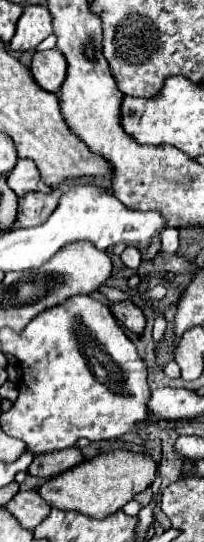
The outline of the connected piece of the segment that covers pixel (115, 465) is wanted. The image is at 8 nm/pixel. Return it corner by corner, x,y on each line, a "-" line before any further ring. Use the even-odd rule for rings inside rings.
112,451
82,461
80,465
48,479
36,491
44,501
50,503
50,507
80,511
88,517
104,519
106,515
112,515
114,511
122,509
136,493
144,491
154,481
154,477
156,477
156,465
150,455

